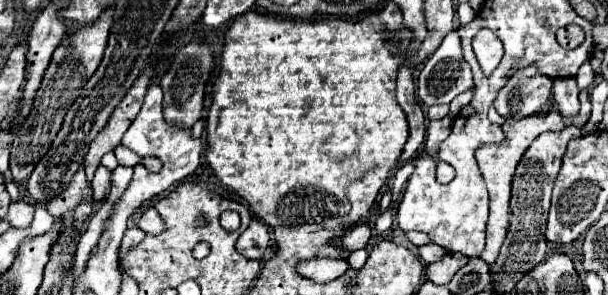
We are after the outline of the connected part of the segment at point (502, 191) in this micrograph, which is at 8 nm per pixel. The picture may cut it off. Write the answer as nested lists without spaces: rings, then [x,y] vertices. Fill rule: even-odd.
[[[580,90],[580,112],[574,116],[574,118],[564,118],[560,114],[558,108],[546,108],[546,110],[540,110],[528,118],[522,118],[522,120],[514,120],[514,122],[504,122],[504,134],[506,139],[499,143],[484,144],[479,147],[475,153],[475,157],[480,166],[480,172],[488,184],[488,192],[492,196],[492,204],[490,204],[490,218],[488,218],[488,234],[486,234],[486,248],[482,252],[482,260],[492,264],[496,258],[498,258],[498,252],[500,252],[500,246],[506,238],[506,228],[508,228],[508,222],[510,222],[510,206],[508,206],[508,200],[510,200],[510,184],[512,184],[512,178],[514,178],[514,170],[518,166],[518,162],[522,160],[524,152],[530,148],[530,144],[534,142],[534,138],[538,138],[540,134],[544,132],[556,132],[556,130],[562,130],[566,126],[584,126],[586,120],[590,118],[590,92],[588,90]]]

